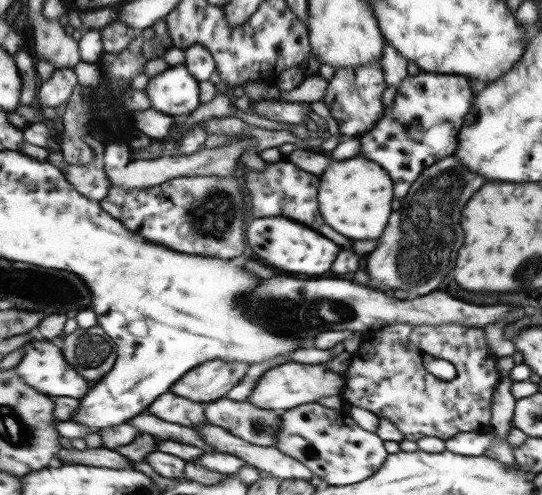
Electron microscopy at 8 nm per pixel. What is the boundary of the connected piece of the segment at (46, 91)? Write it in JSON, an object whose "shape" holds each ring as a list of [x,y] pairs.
{"shape":[[[58,68],[50,80],[43,83],[39,96],[43,106],[63,109],[80,85],[79,74],[74,68]]]}

